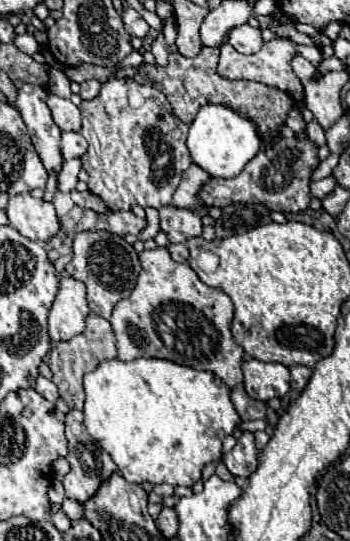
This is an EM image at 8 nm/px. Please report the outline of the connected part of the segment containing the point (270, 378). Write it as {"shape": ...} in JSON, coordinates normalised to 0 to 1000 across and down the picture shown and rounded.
{"shape":[[[723,660],[694,667],[700,723],[740,741],[809,734],[826,726],[826,682],[803,671],[751,671]]]}

